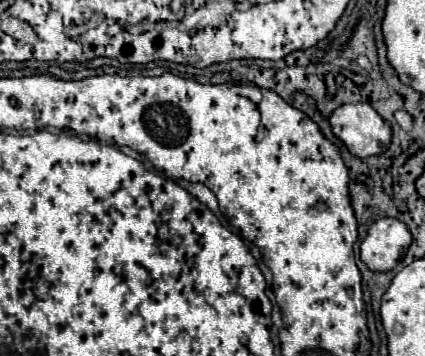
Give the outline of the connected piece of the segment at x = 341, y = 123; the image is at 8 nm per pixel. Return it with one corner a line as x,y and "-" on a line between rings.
344,104
332,112
328,122
334,136
358,158
380,154
390,144
392,130
370,104

